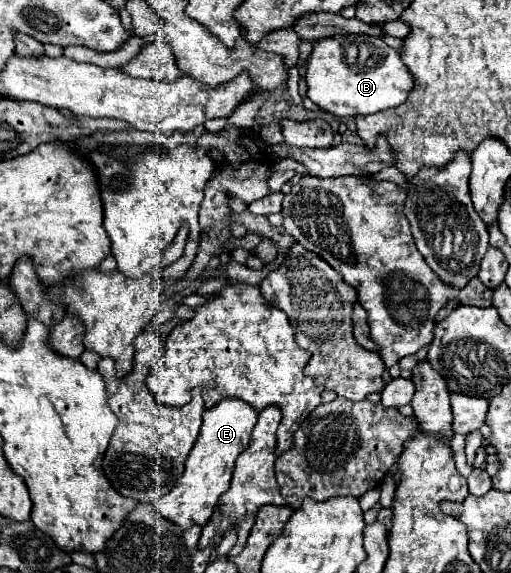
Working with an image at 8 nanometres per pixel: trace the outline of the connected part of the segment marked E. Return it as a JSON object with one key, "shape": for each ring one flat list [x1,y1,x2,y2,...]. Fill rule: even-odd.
{"shape":[[223,399,223,403,217,403,213,409,205,409,199,439,185,461,185,473,177,485,155,503,157,513,181,527,205,525,219,495,229,489,235,459,249,447,257,419,259,413,251,411,247,403,239,403,239,399]]}

